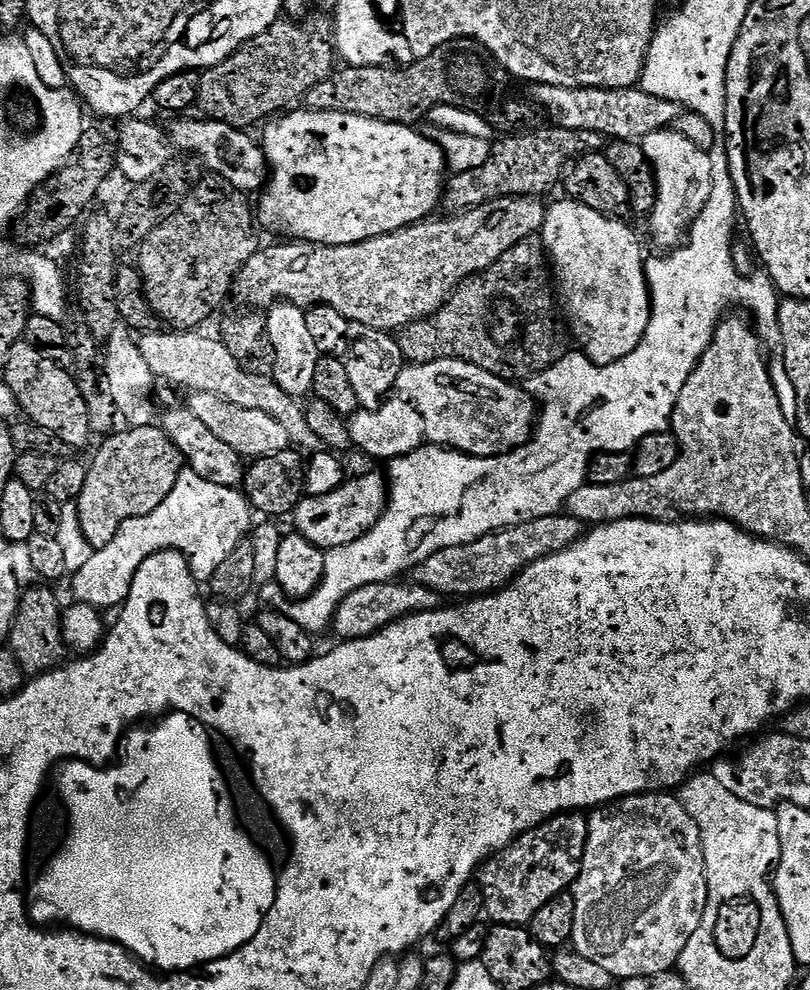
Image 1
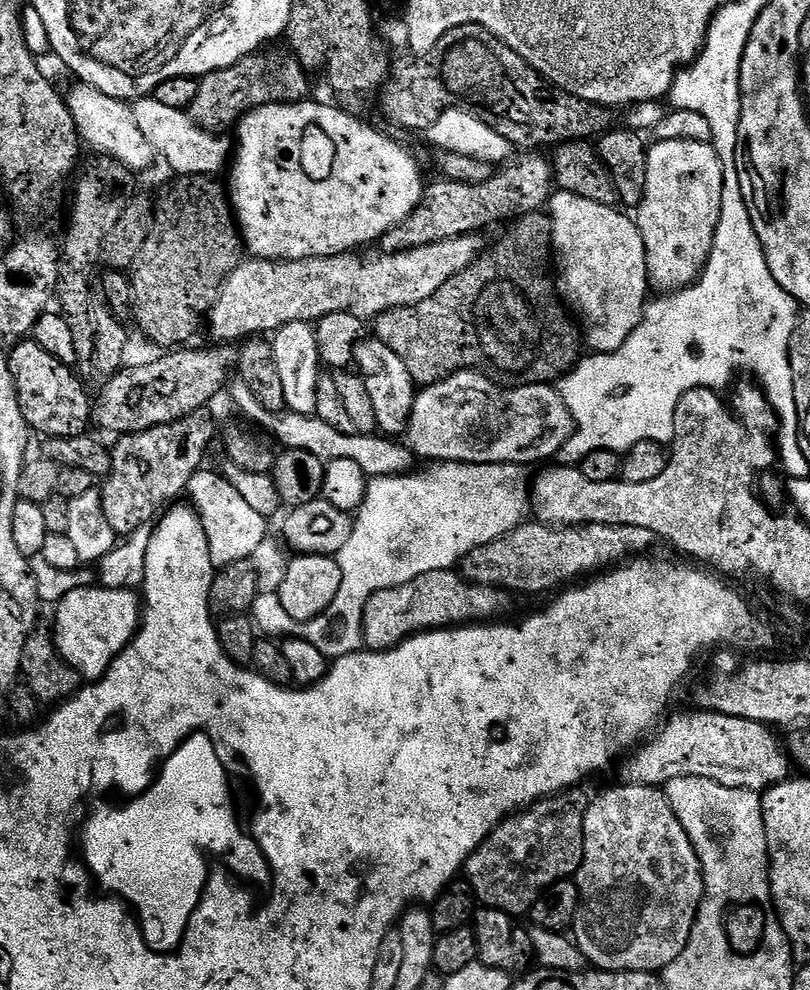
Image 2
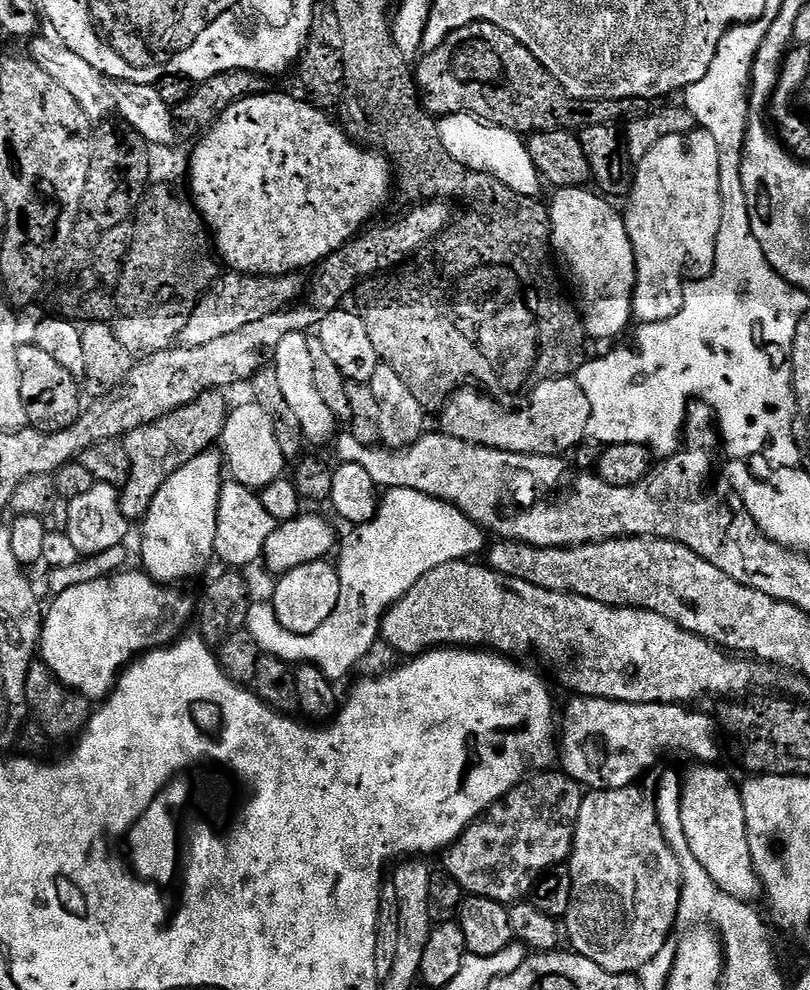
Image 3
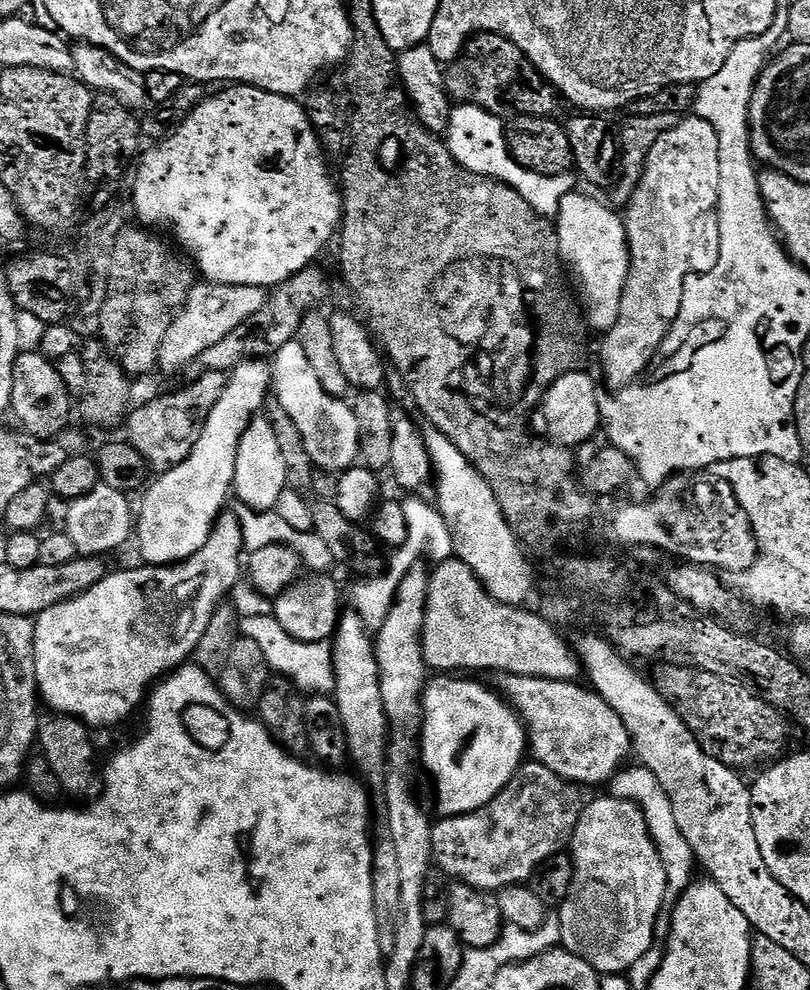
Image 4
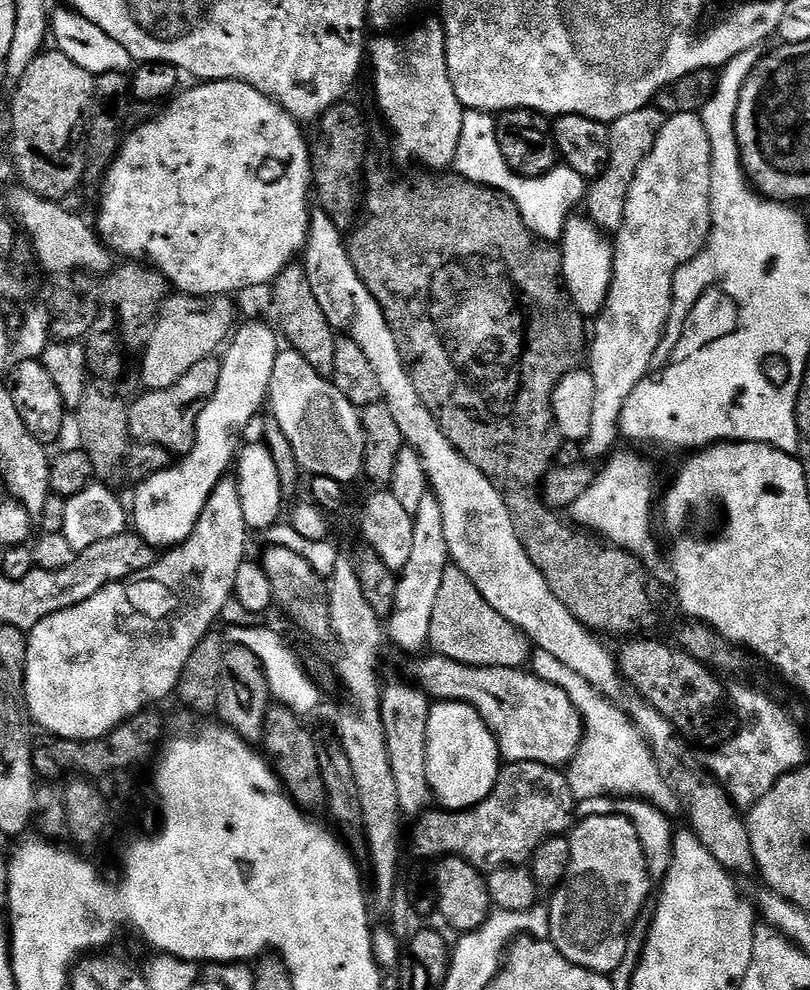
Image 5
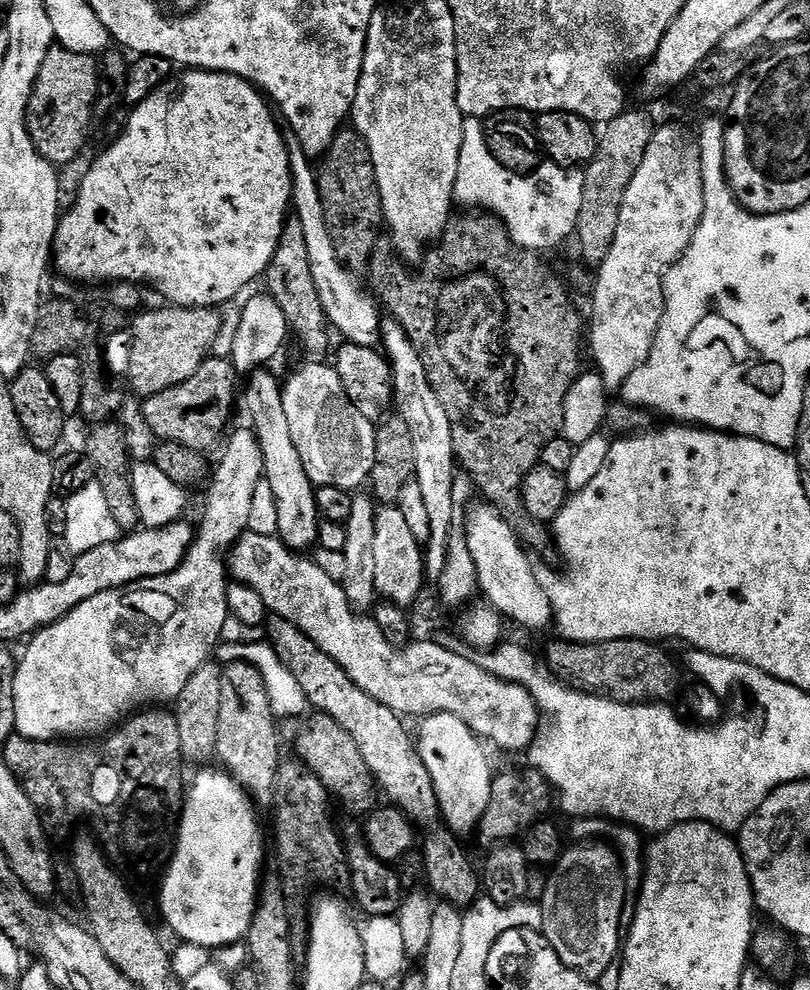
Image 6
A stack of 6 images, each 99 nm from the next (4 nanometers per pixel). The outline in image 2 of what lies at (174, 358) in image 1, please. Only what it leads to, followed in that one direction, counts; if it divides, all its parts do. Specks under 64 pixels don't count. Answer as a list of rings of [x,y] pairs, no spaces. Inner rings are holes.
[[[239,378],[233,379],[230,384],[232,388],[232,400],[236,403],[236,408],[244,416],[249,416],[256,424],[261,424],[268,432],[276,435],[276,440],[284,448],[293,448],[298,451],[306,451],[309,454],[317,455],[325,462],[347,458],[350,462],[355,462],[357,466],[362,466],[362,470],[371,478],[374,476],[402,476],[413,471],[414,453],[407,443],[396,438],[389,438],[383,434],[341,434],[334,430],[334,426],[326,426],[315,416],[303,416],[297,412],[283,411],[271,413],[266,407],[259,404],[246,386]]]

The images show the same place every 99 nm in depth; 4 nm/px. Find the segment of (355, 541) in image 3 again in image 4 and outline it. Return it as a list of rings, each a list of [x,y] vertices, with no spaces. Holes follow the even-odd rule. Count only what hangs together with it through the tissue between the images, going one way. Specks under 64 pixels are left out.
[[[424,500],[403,501],[402,507],[406,516],[406,526],[408,527],[408,537],[401,548],[395,549],[392,555],[392,576],[379,574],[367,578],[357,579],[357,584],[352,588],[351,607],[358,615],[364,619],[364,627],[375,630],[386,622],[386,614],[390,614],[390,606],[396,597],[396,588],[400,585],[400,579],[411,570],[415,564],[421,563],[423,552],[429,552],[433,556],[433,561],[453,559],[452,535],[446,526],[446,522],[441,518],[439,511],[431,503]],[[273,615],[262,618],[246,618],[240,622],[240,634],[250,638],[266,654],[269,669],[275,675],[284,676],[291,684],[296,685],[304,694],[326,696],[336,691],[334,678],[334,662],[332,661],[332,645],[325,642],[304,642],[295,640],[284,633]]]

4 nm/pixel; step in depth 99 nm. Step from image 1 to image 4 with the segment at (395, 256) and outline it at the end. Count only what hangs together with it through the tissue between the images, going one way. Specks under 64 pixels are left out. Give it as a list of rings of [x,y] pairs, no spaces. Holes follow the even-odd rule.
[[[198,282],[187,296],[184,309],[175,316],[159,348],[159,369],[176,372],[188,364],[194,364],[206,350],[222,341],[238,326],[256,314],[267,300],[265,289],[254,286],[230,286]]]

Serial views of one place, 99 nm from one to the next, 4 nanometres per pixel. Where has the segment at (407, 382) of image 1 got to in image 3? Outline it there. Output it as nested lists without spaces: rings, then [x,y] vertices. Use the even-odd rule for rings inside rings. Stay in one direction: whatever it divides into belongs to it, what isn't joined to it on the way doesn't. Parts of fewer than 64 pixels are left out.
[[[557,376],[535,385],[527,393],[528,405],[521,412],[504,412],[503,403],[469,386],[452,393],[439,413],[445,436],[453,436],[467,444],[496,448],[531,456],[564,456],[585,443],[590,422],[590,398],[575,378]]]

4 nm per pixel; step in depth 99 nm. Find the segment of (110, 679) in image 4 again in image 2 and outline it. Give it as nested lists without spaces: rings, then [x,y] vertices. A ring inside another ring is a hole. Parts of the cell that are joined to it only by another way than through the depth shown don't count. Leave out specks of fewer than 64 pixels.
[[[93,586],[71,590],[55,605],[54,611],[54,639],[60,657],[85,681],[95,682],[103,678],[124,647],[136,637],[142,615],[142,600],[135,591],[126,588]]]

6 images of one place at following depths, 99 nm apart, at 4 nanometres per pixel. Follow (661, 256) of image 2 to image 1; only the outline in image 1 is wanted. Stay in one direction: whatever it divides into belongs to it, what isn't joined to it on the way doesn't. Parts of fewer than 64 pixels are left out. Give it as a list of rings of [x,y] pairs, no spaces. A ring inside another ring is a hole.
[[[665,130],[650,134],[642,141],[644,153],[652,168],[656,171],[656,185],[658,186],[658,198],[650,217],[652,223],[652,236],[661,244],[661,249],[671,250],[687,237],[692,224],[700,217],[706,202],[710,198],[712,189],[712,158],[709,153],[702,151],[690,138],[684,138],[675,130]]]

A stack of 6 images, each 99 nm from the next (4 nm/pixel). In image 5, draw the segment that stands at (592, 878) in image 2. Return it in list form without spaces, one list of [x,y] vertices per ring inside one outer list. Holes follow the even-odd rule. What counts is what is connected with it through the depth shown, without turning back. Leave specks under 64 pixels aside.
[[[588,815],[590,816],[584,821],[581,819],[573,827],[568,836],[570,874],[566,874],[564,880],[570,882],[576,880],[576,876],[582,872],[584,874],[594,872],[596,880],[604,880],[604,896],[610,896],[610,902],[606,900],[600,910],[594,910],[586,918],[584,916],[580,918],[580,914],[584,912],[576,912],[576,920],[570,920],[570,902],[550,898],[550,903],[547,905],[550,914],[550,939],[554,947],[560,945],[560,912],[566,912],[561,954],[570,962],[591,972],[612,974],[622,962],[622,958],[630,955],[628,935],[632,932],[632,919],[636,916],[636,900],[644,904],[651,892],[653,895],[654,877],[648,871],[648,859],[642,850],[642,842],[638,842],[638,830],[634,830],[627,815]],[[570,924],[582,924],[582,926],[570,926]]]

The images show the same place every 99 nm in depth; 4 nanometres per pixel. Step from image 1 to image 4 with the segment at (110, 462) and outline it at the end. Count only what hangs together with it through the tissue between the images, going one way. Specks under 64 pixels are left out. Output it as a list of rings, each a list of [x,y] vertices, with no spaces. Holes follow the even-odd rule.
[[[205,371],[199,375],[197,380],[190,381],[177,392],[156,396],[153,400],[146,401],[141,408],[133,407],[126,417],[126,440],[144,456],[147,467],[153,473],[169,472],[191,454],[210,410],[214,410],[214,406],[218,406],[218,398],[222,398],[228,376],[222,372]]]

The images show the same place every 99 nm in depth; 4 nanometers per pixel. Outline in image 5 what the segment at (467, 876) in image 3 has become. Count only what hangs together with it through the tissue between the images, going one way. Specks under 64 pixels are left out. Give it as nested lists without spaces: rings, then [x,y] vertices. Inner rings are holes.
[[[538,762],[505,763],[492,793],[473,808],[429,810],[419,817],[413,823],[416,825],[412,828],[412,848],[432,861],[457,856],[485,874],[509,866],[524,866],[542,842],[571,833],[577,819],[576,807],[578,801],[561,769]]]

